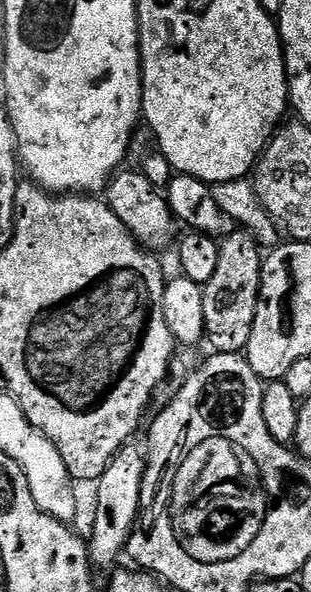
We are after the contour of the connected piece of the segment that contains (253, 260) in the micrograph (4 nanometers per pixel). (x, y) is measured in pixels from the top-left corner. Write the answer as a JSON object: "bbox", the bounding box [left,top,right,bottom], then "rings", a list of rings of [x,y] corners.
{"bbox":[202,231,264,353],"rings":[[[231,231],[227,233],[225,237],[221,238],[218,250],[220,251],[220,263],[216,263],[216,272],[212,275],[212,279],[208,279],[208,283],[202,291],[204,295],[204,327],[206,328],[204,341],[205,344],[210,344],[211,346],[209,348],[216,353],[242,353],[248,347],[248,339],[252,339],[252,323],[256,323],[256,303],[258,302],[260,287],[262,286],[264,253],[249,231]]]}

